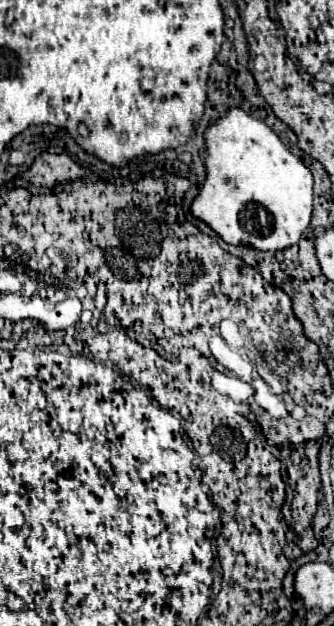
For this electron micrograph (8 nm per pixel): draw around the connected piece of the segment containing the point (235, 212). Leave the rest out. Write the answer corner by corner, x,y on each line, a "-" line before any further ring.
232,108
228,110
226,116
218,118
208,130
206,130
206,152
204,152
204,162
206,162
206,182
200,188
200,194
194,198
192,202
192,214
200,220
204,220
212,230
216,230
224,242
234,244
234,246
252,246
256,250
270,250
270,252
278,252
278,250
286,250
294,244
298,244
300,236
306,232
306,228
310,226
310,216
312,216
312,174
310,170
304,166
304,162
300,158
296,158
278,138
278,134
268,128
262,120
256,120
252,116
248,116
244,110
240,108

